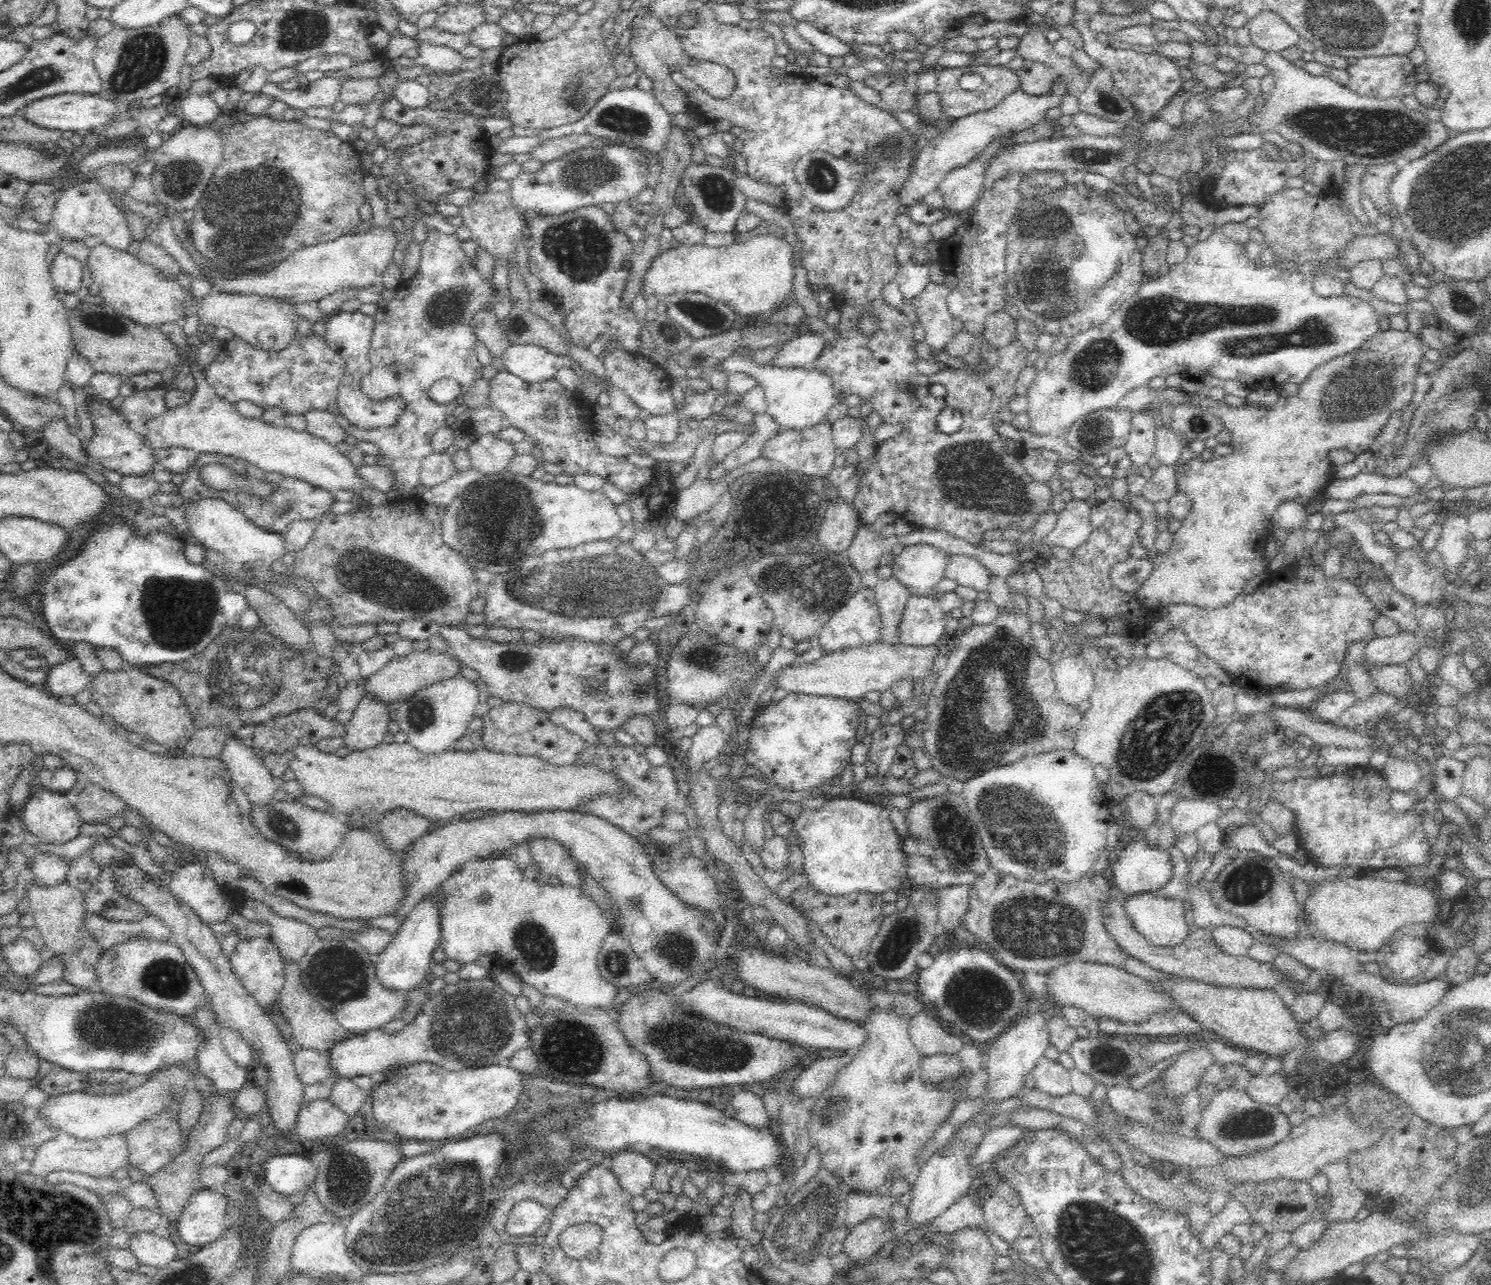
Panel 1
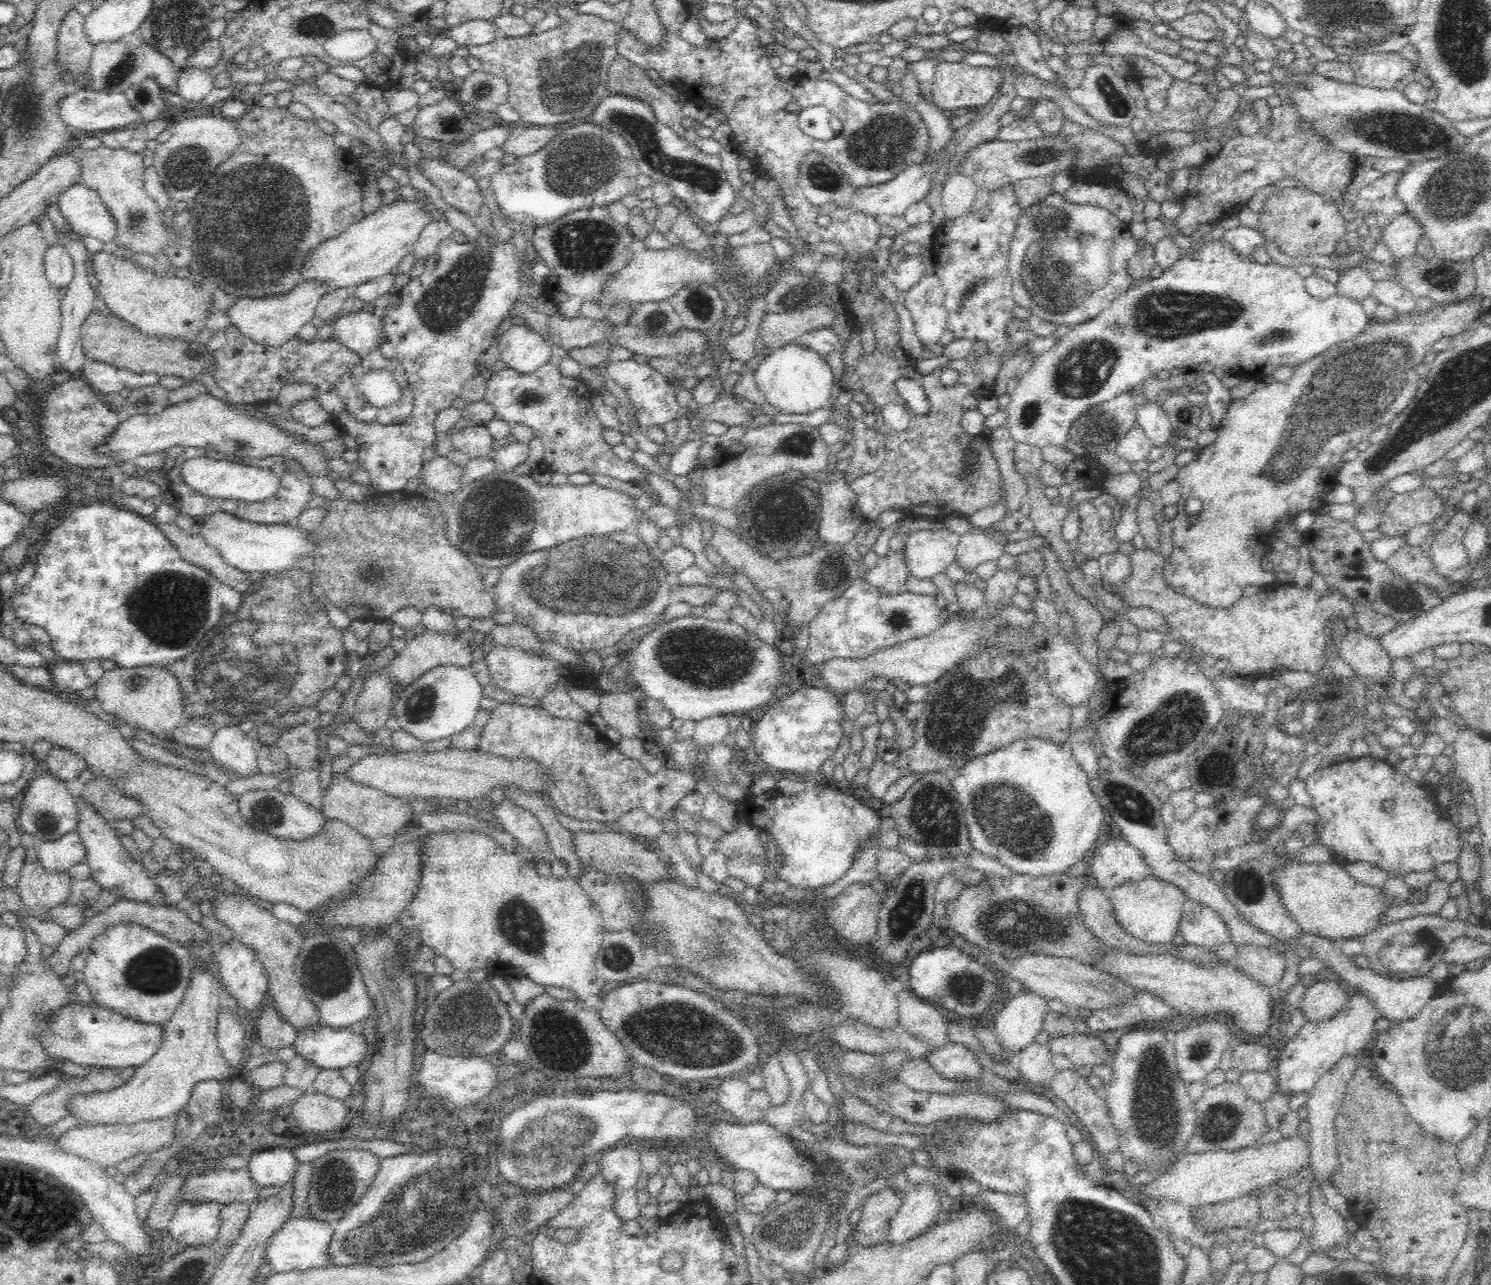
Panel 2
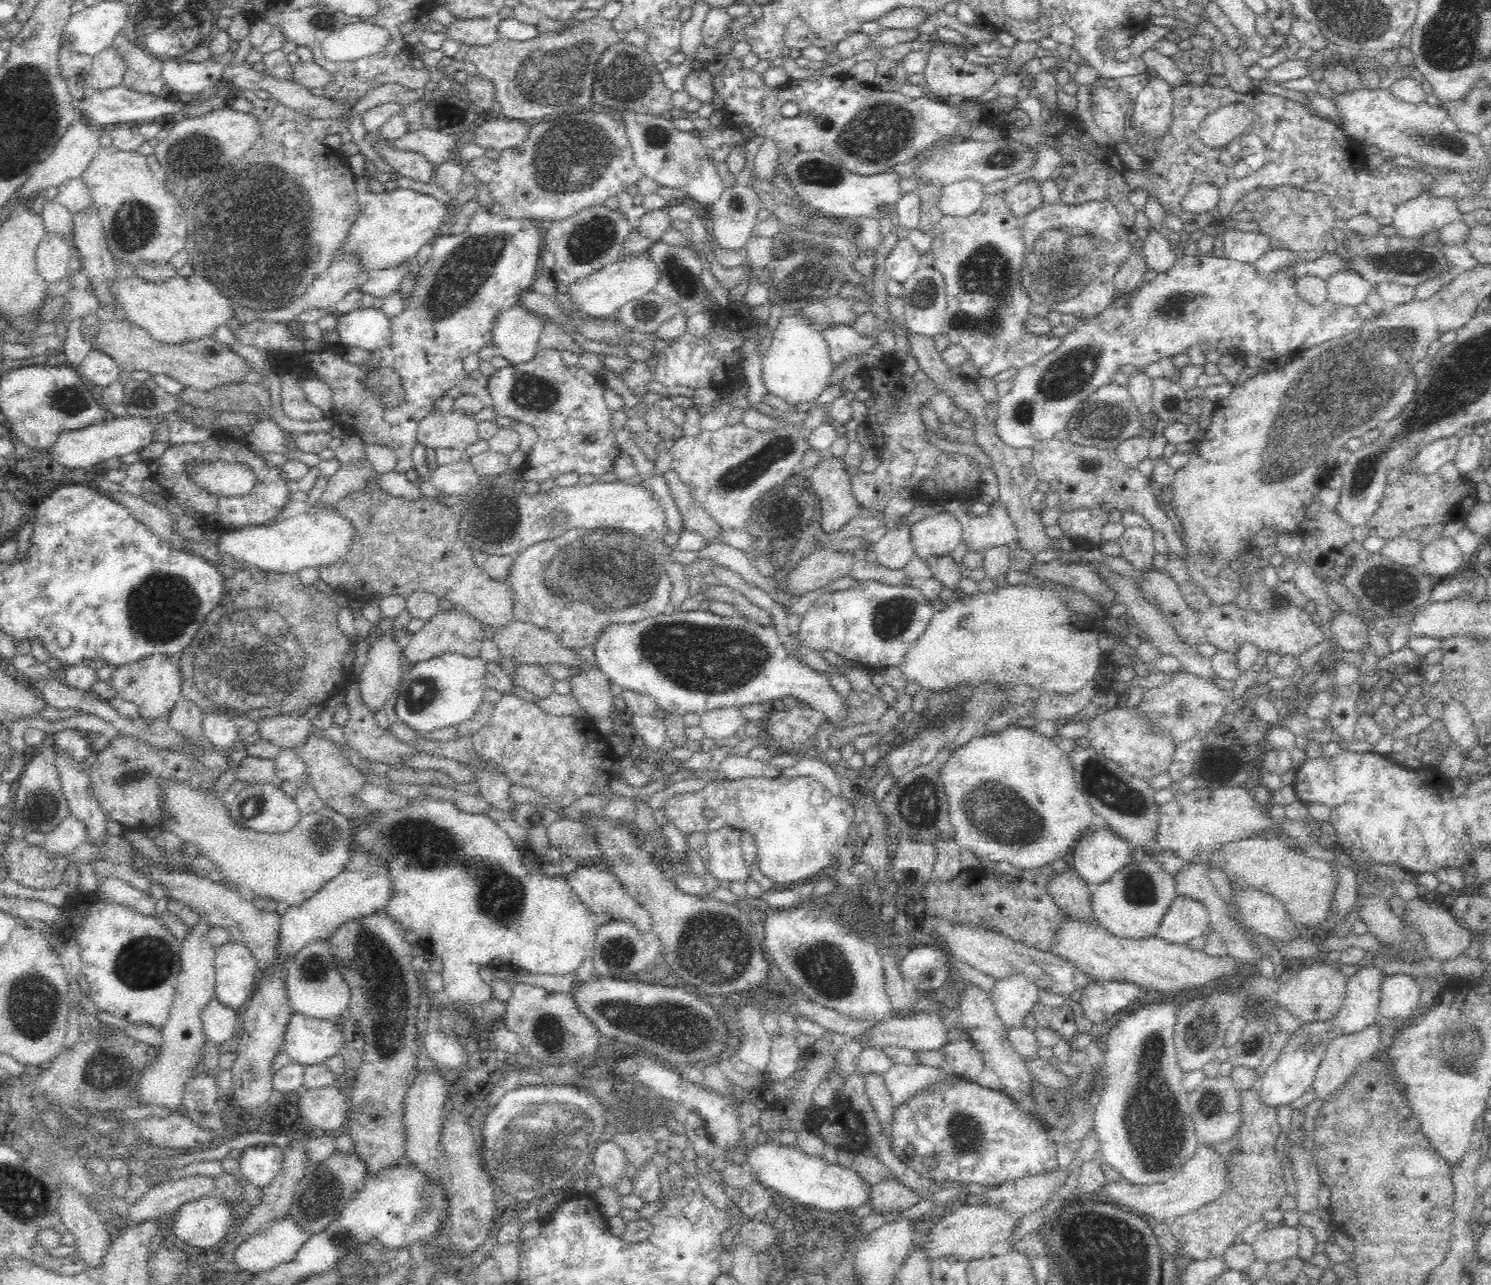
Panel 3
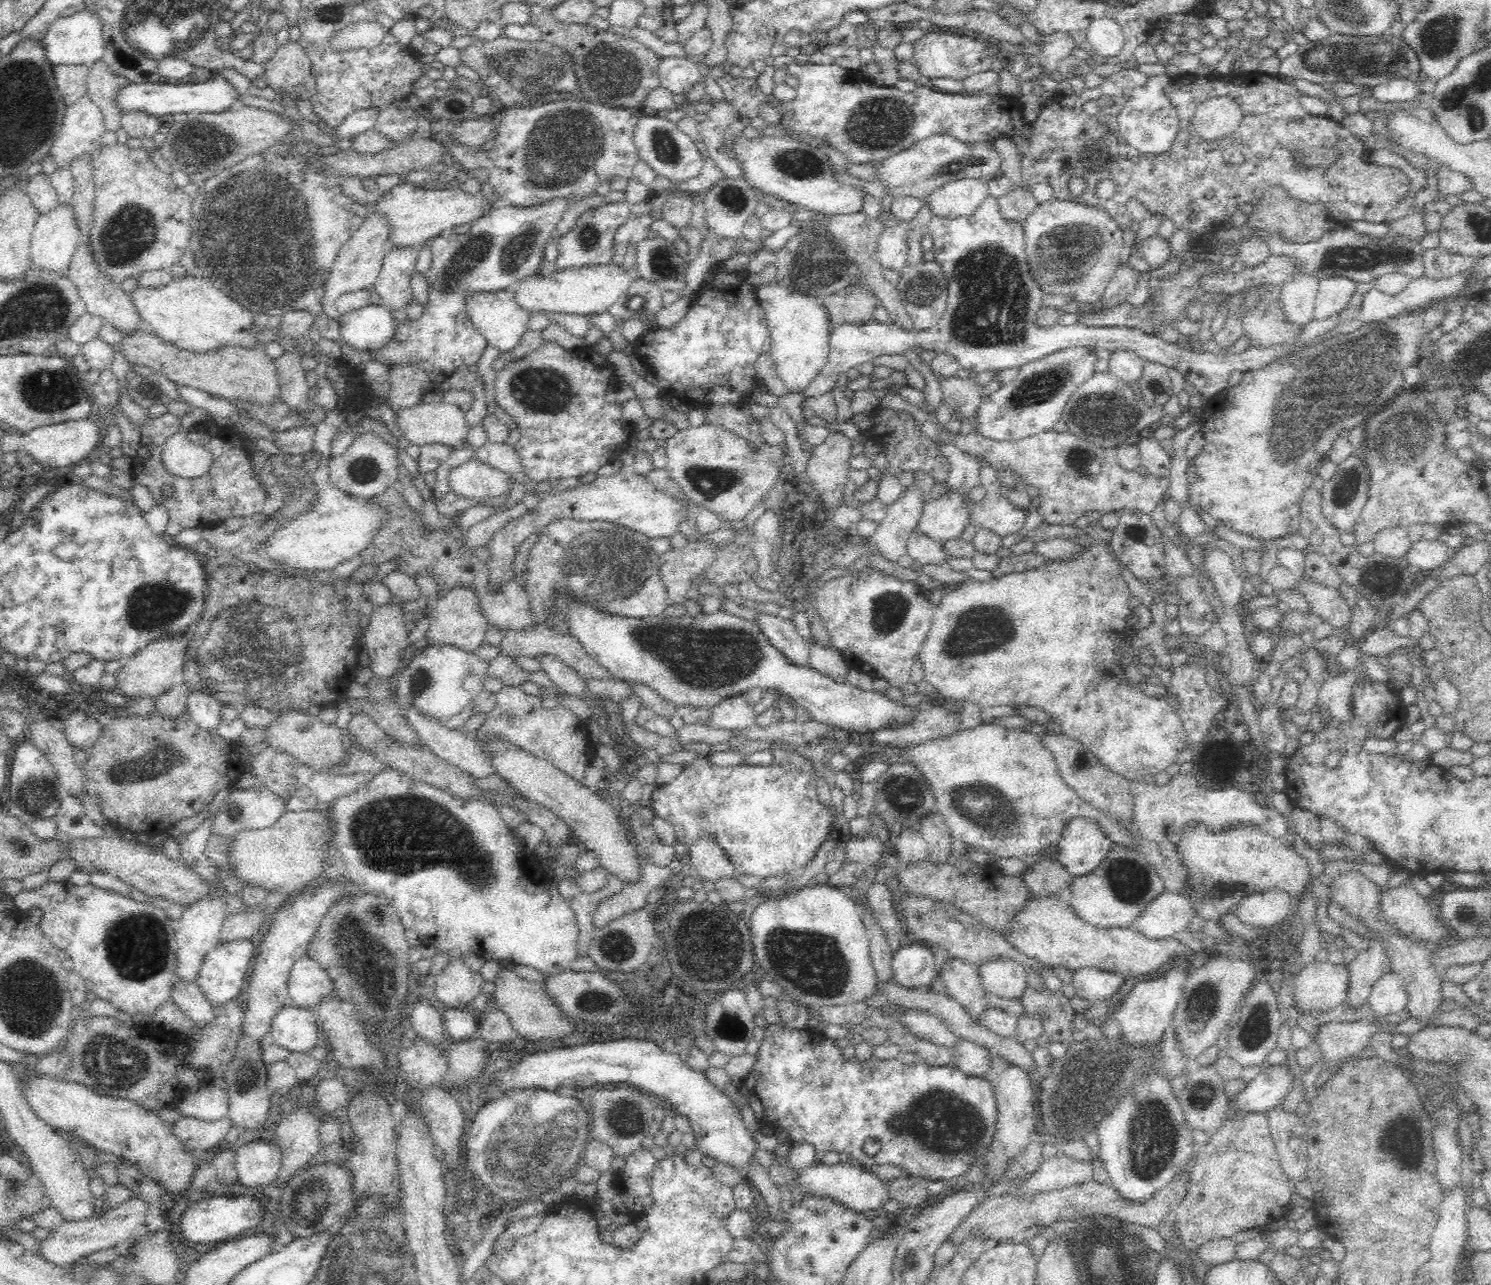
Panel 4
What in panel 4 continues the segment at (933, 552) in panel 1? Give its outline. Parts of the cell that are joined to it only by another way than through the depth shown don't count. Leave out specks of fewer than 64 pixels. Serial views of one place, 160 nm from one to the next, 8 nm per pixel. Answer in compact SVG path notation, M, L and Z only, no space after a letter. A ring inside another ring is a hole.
M946 488L940 498L926 500L917 529L937 541L960 537L969 525L971 510L964 500L966 494Z

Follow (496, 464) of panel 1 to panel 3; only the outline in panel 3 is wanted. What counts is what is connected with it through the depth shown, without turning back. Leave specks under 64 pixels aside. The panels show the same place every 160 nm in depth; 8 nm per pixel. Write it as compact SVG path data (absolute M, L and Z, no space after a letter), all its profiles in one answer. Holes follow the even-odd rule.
M455 409L450 412L434 412L432 410L416 424L417 442L422 443L425 448L453 448L464 451L469 445L472 446L480 440L477 438L478 423L478 420L474 420L472 416Z

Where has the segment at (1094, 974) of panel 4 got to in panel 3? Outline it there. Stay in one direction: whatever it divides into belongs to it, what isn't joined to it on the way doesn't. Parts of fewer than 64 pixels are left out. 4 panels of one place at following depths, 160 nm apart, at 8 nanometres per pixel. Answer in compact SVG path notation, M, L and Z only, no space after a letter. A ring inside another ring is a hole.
M1105 980L1090 981L1080 993L1080 1006L1090 1024L1108 1021L1112 1016L1123 1011L1129 1004L1140 1000L1144 989L1128 981Z

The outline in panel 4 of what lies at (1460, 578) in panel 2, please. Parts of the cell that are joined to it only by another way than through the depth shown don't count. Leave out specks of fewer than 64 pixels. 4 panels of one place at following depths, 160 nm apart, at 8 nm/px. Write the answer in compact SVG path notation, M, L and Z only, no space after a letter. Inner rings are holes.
M1420 538L1413 541L1404 556L1405 561L1422 572L1432 570L1443 565L1449 559L1453 549L1448 548L1440 540L1424 540Z

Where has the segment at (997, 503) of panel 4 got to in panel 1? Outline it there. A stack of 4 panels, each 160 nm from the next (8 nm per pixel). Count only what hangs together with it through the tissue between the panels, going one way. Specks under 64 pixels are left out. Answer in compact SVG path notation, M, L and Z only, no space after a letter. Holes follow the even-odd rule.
M953 554L948 558L944 576L956 581L960 586L986 591L990 572L976 557Z

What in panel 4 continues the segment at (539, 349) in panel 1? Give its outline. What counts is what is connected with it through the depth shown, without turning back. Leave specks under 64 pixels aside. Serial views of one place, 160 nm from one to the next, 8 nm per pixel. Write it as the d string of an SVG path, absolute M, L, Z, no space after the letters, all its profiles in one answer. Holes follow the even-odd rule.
M498 290L498 292L474 292L463 300L469 322L487 340L487 344L497 348L500 353L514 348L520 342L522 335L529 330L528 320L534 316L521 310L513 298L514 295L510 290Z

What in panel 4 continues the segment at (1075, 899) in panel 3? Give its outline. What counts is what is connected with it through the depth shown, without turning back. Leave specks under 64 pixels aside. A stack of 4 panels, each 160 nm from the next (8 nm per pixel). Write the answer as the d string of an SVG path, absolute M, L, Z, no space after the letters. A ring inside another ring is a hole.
M1049 857L1034 862L1021 872L1022 882L1027 886L1028 892L1036 896L1048 893L1064 896L1071 878L1058 861Z

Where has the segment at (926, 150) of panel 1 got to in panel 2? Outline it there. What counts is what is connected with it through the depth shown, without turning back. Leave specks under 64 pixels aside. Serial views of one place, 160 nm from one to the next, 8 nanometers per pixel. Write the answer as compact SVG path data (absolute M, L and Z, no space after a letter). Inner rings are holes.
M810 152L802 160L798 172L798 181L802 189L804 200L815 207L836 206L847 208L855 212L865 212L870 217L880 220L887 220L890 217L903 217L906 208L913 202L923 200L926 191L930 186L931 176L937 167L937 160L943 157L941 154L934 154L928 162L912 164L902 172L896 173L890 180L882 181L873 185L858 185L854 187L852 181L846 177L846 173L832 159Z

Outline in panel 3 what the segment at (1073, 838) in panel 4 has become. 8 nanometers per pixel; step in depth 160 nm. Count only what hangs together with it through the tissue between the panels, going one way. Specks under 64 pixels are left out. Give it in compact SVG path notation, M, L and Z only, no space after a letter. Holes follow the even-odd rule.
M1098 822L1084 829L1071 854L1070 868L1093 885L1112 880L1113 874L1134 860L1132 848L1108 826Z

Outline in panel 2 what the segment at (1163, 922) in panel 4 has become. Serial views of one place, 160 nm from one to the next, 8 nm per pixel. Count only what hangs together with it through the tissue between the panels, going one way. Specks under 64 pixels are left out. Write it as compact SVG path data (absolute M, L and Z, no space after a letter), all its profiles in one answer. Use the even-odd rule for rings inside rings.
M1185 897L1177 926L1177 940L1200 947L1230 942L1229 928L1212 908Z

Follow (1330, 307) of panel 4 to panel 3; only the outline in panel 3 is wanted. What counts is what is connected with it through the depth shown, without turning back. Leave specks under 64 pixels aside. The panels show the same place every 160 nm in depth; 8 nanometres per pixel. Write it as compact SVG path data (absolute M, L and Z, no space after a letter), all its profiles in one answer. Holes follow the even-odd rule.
M1342 271L1332 274L1325 280L1328 298L1327 301L1344 307L1356 307L1365 304L1370 290L1375 286L1364 280L1359 273Z

